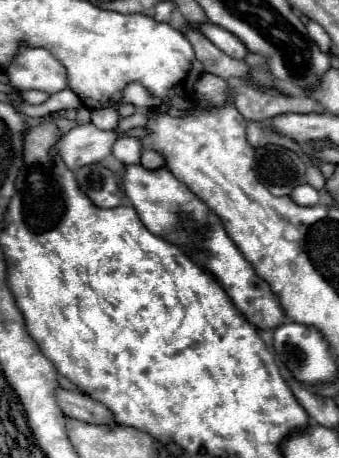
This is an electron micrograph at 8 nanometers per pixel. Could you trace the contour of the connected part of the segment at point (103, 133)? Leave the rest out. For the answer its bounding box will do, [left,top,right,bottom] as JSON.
[53,122,123,170]

